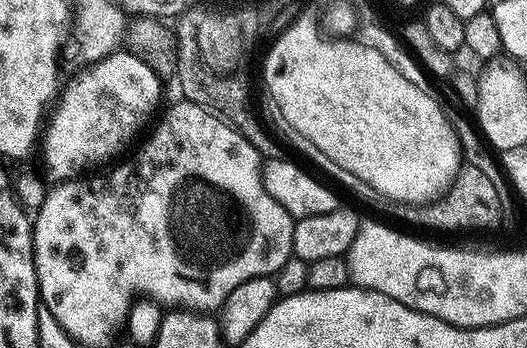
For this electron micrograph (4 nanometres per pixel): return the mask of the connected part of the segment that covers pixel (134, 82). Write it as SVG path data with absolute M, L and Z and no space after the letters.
M114 51L104 60L89 63L65 88L63 85L56 113L47 117L42 132L44 168L49 181L79 177L83 168L118 155L131 142L136 127L155 110L161 79L143 55L124 51Z

